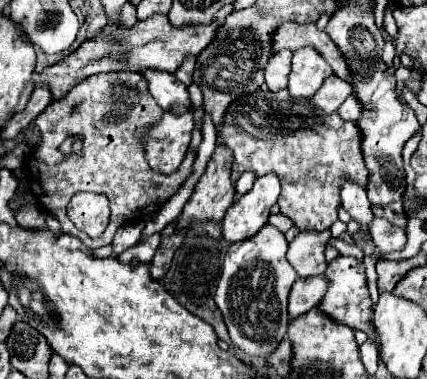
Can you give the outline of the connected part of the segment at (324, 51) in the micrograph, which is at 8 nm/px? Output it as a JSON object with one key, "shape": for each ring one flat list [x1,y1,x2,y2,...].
{"shape":[[292,22,282,24,274,34,272,52,278,52,282,48,288,48,294,52,304,46,316,48,326,58,326,62,332,66,336,76,340,76,342,80,350,80,350,66,346,64,348,60,336,48,330,36,324,30,316,28,316,24,292,24]]}

